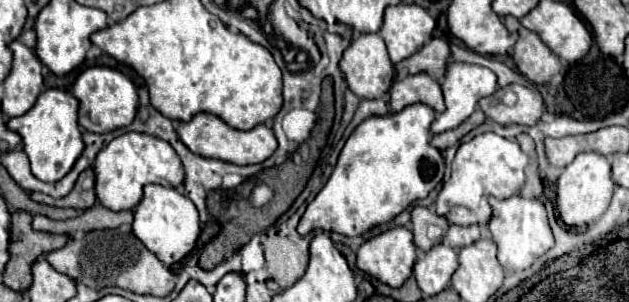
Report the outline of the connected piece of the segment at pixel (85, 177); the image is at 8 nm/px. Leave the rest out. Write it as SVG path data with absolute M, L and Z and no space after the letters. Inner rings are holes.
M87 168L87 170L79 176L79 180L77 180L75 188L71 190L71 194L67 194L65 198L55 200L55 198L51 198L51 196L47 196L47 194L43 194L43 192L33 192L31 198L33 198L35 202L47 204L47 206L63 206L63 208L87 210L87 208L95 206L95 202L97 202L97 198L95 198L95 172L93 172L91 168Z

